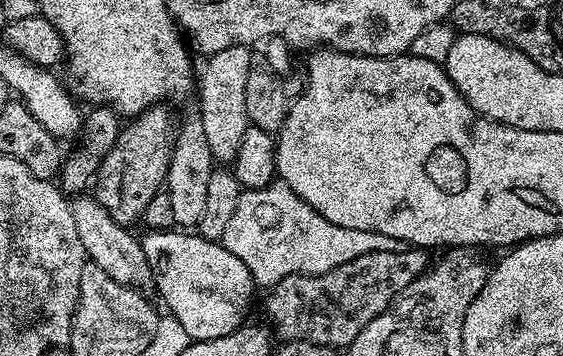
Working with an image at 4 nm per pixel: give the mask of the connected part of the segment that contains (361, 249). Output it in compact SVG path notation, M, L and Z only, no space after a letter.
M284 182L242 191L220 243L247 266L257 286L272 286L288 276L318 276L368 252L400 252L403 247L402 241L387 238L387 234L351 230L327 222L323 214L300 200Z

